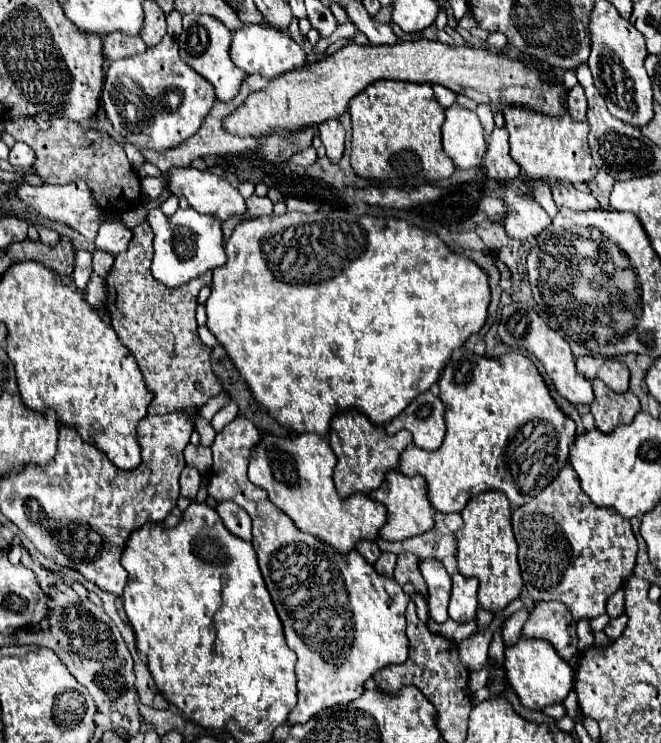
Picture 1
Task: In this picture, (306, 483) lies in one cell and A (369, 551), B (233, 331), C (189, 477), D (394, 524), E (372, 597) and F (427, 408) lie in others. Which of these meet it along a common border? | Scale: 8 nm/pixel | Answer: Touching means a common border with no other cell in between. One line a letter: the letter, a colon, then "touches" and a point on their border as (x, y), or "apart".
A: touches (364, 539)
B: touches (308, 432)
C: apart
D: touches (386, 512)
E: touches (283, 510)
F: apart

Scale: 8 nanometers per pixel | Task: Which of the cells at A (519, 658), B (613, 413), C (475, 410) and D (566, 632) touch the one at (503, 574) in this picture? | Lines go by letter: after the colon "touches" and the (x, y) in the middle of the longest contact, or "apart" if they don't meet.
A: apart
B: apart
C: touches (489, 490)
D: apart

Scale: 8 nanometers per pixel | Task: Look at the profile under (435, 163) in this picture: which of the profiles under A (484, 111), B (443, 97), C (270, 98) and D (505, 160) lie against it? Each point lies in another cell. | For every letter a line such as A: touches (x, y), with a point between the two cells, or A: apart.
A: apart
B: touches (435, 98)
C: touches (385, 79)
D: apart

